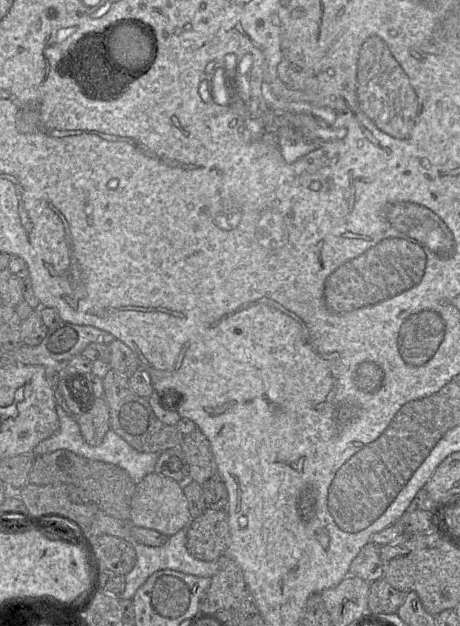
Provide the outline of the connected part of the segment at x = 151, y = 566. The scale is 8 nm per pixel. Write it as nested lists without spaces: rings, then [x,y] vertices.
[[[184,527],[177,533],[169,536],[162,546],[151,547],[140,542],[133,542],[136,551],[136,564],[133,569],[125,575],[125,589],[121,598],[132,599],[137,589],[155,572],[160,570],[175,570],[184,574],[201,577],[212,577],[217,569],[217,561],[203,561],[194,558],[186,548],[186,533],[188,527]]]

